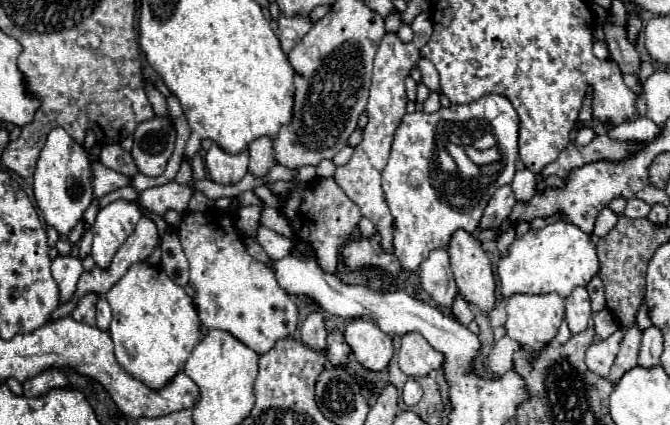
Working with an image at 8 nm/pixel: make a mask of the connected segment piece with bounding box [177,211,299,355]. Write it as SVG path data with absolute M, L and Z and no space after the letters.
M223 211L187 213L177 227L183 253L189 261L189 285L195 289L195 307L207 329L223 329L235 335L255 353L267 353L277 339L291 337L299 311L289 293L281 289L275 273L255 261L245 247L235 217Z

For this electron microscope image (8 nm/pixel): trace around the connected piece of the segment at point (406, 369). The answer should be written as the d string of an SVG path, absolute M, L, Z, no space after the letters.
M407 333L401 337L399 347L399 367L405 375L411 377L425 377L431 371L441 369L443 357L437 353L421 333Z

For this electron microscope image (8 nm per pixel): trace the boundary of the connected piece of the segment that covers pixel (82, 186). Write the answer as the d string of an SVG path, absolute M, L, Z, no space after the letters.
M55 127L49 131L35 167L33 193L45 223L55 227L61 239L65 239L67 233L83 219L85 209L91 205L91 199L93 199L91 165L93 165L93 159L89 157L87 149L81 143L77 143L63 127Z

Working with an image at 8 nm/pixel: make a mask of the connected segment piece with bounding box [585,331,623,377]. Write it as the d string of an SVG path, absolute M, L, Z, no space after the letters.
M615 331L609 339L593 343L587 349L585 363L587 363L589 371L593 371L599 377L607 377L609 375L609 369L611 369L615 357L617 357L617 351L619 351L621 337L623 337L623 331Z

